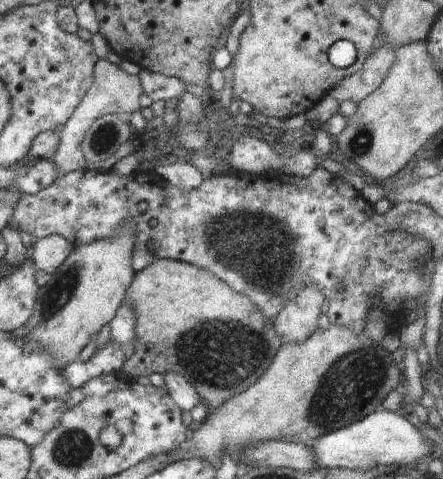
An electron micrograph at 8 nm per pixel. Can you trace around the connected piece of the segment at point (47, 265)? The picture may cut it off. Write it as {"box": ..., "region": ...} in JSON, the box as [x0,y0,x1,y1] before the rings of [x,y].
{"box":[31,234,73,274],"region":[[[51,234],[37,239],[31,260],[35,262],[36,269],[52,274],[63,267],[73,249],[73,243],[68,239],[59,234]]]}

